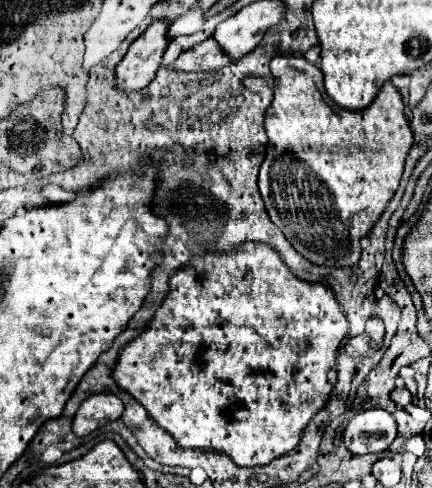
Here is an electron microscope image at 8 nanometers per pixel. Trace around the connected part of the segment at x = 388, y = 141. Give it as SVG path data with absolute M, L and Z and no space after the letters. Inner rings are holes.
M276 55L270 61L274 99L266 109L264 129L268 135L266 159L260 167L258 187L266 211L286 239L308 261L328 267L352 267L360 261L360 239L368 235L398 189L406 153L412 147L412 129L404 117L398 89L388 81L372 107L350 111L336 105L322 85L322 71L300 55Z

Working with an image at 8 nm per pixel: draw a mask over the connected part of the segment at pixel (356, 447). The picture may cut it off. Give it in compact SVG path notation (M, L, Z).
M366 409L350 419L344 443L350 453L382 453L396 439L396 421L384 409Z

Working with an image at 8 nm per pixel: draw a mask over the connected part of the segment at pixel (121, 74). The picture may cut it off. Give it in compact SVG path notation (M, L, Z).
M154 21L138 39L132 41L128 53L114 71L118 91L140 91L150 85L168 47L166 31L166 23Z

